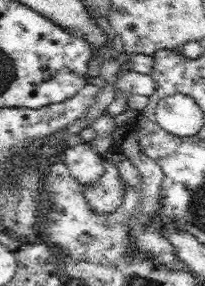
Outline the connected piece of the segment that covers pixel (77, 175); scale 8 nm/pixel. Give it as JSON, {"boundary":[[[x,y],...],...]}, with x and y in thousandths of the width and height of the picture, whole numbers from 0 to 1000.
{"boundary":[[[400,503],[366,524],[312,524],[293,552],[322,570],[341,608],[385,636],[395,668],[463,640],[507,601],[507,545],[449,521],[439,503]]]}

